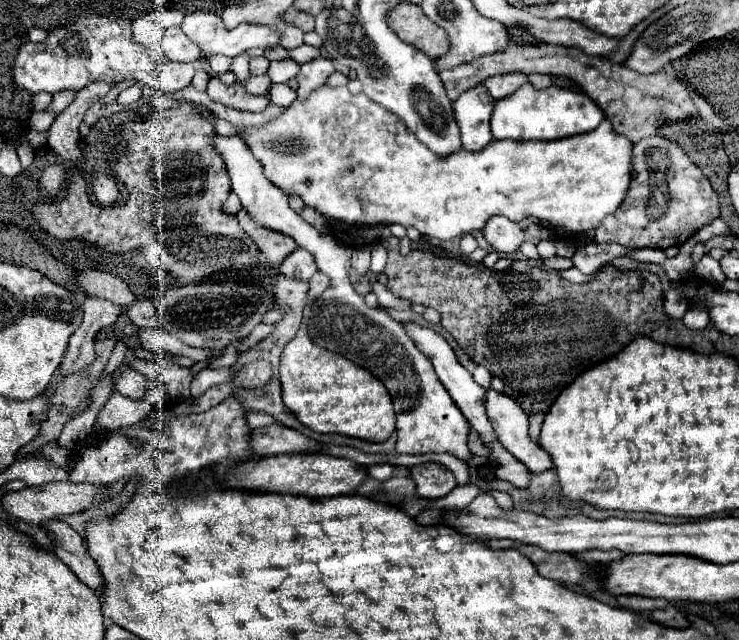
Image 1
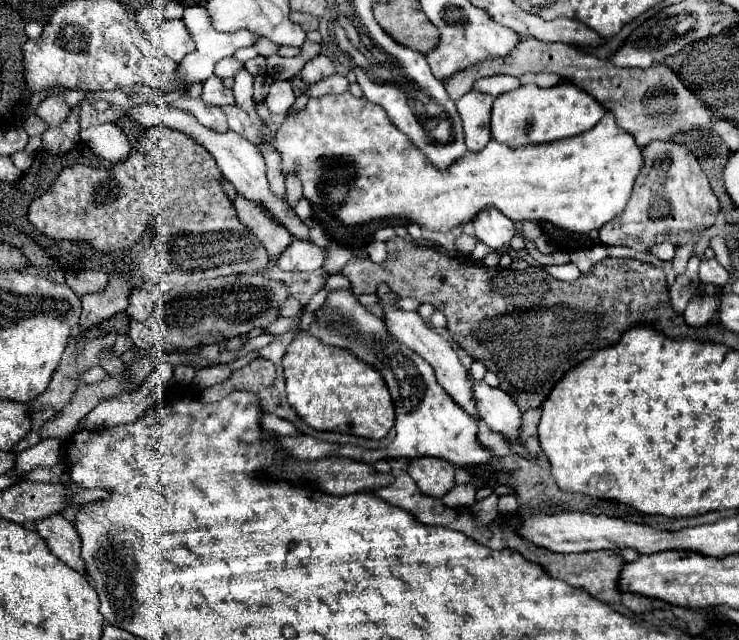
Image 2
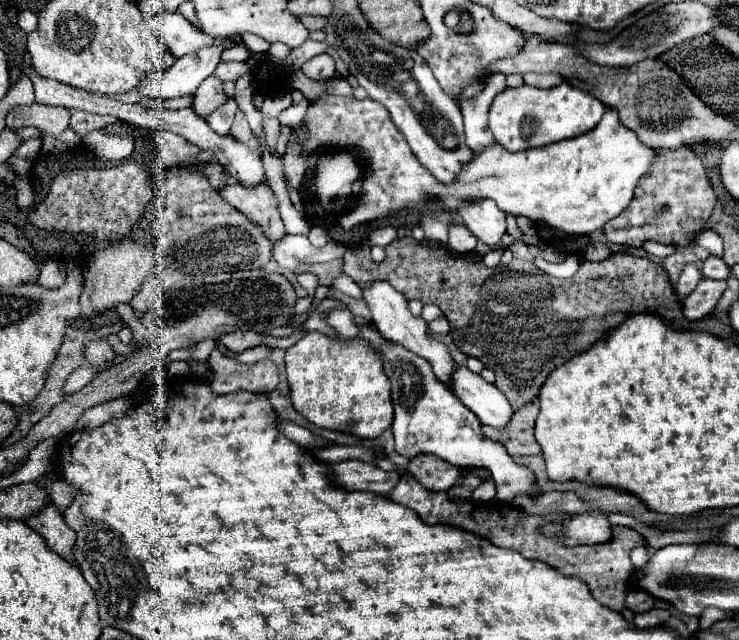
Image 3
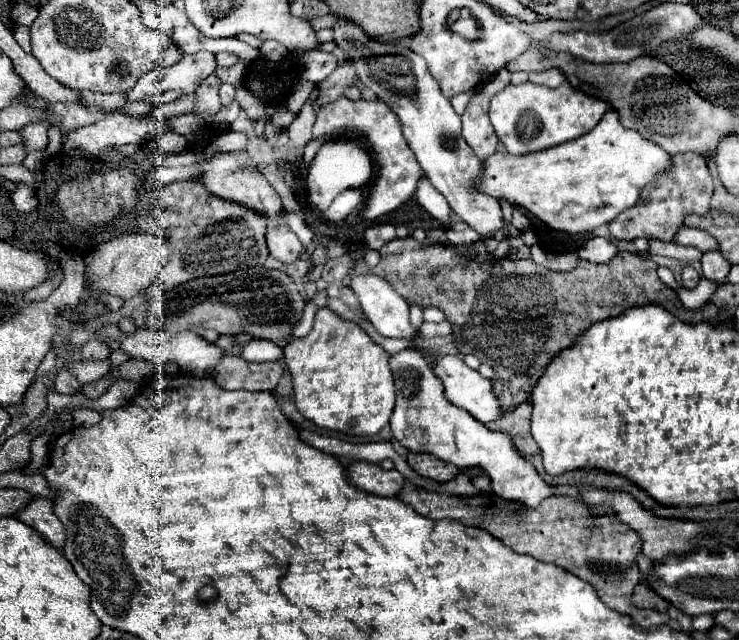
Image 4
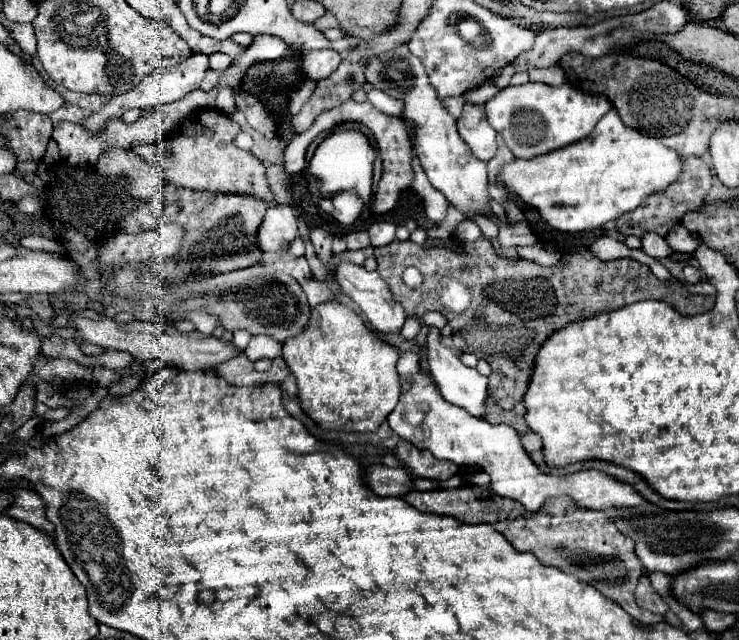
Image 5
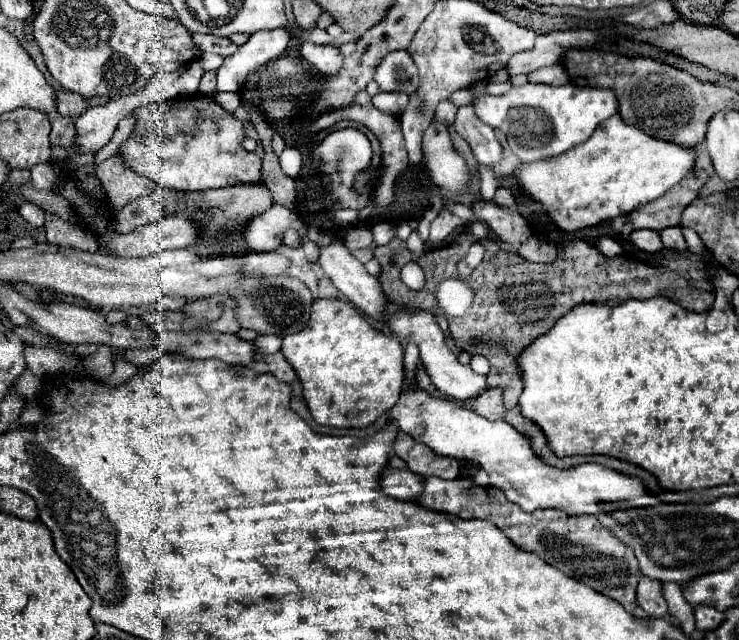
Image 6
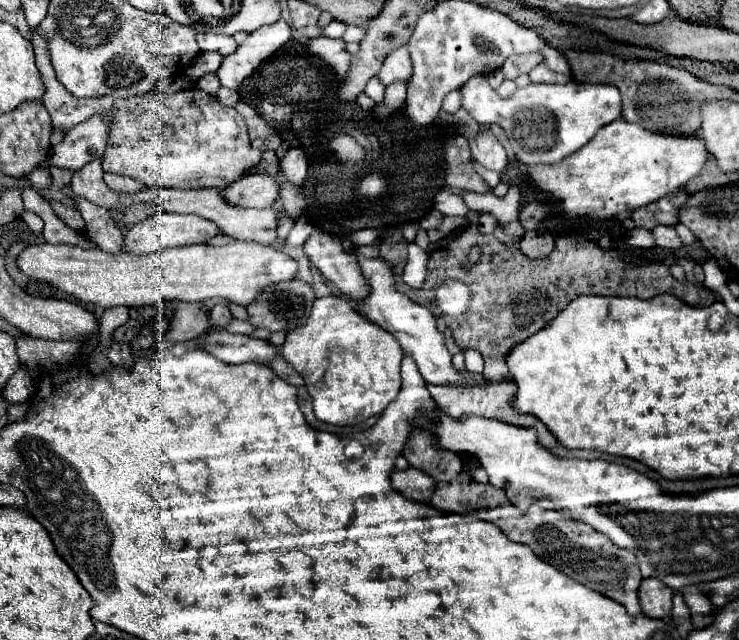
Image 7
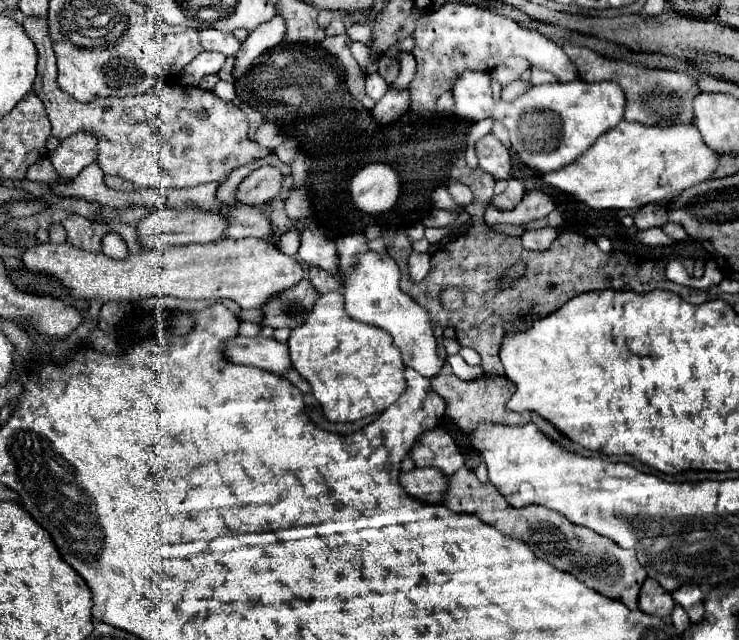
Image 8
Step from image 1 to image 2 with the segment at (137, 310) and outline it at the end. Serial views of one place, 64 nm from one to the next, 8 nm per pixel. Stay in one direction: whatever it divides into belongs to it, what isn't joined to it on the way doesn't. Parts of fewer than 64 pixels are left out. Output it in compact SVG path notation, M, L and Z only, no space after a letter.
M132 290L132 296L130 296L130 304L126 308L128 316L136 322L146 322L148 316L152 314L154 310L154 302L152 302L152 294L148 290Z

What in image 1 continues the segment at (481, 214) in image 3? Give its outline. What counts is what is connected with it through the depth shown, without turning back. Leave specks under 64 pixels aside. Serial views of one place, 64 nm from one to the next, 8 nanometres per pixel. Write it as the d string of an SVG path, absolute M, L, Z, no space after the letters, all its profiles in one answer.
M504 216L490 218L482 234L490 242L490 246L500 254L514 254L526 242L522 226Z

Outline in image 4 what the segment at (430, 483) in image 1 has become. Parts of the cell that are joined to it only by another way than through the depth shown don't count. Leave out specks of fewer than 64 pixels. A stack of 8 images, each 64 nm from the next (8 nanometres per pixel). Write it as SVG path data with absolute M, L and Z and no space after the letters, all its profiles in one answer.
M408 454L406 462L418 476L430 478L434 482L448 482L460 472L456 466L442 462L440 458L434 458L432 454Z

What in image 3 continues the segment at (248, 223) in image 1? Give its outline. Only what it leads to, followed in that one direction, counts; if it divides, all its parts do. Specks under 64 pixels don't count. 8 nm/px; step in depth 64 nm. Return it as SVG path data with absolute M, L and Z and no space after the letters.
M228 174L226 178L228 184L226 188L220 190L220 194L246 218L250 218L250 222L254 222L272 244L280 242L280 238L284 238L286 234L286 228L280 220L280 212L270 188L266 184L256 188L246 188L234 182Z

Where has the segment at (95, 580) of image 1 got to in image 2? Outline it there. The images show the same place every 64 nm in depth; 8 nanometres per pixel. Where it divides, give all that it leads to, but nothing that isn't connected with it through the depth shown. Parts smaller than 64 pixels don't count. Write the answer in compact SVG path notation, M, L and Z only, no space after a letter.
M60 514L48 516L36 522L34 528L46 540L48 550L54 556L58 556L62 562L66 562L70 568L74 568L84 578L88 578L84 560L80 558L80 534L64 516Z

